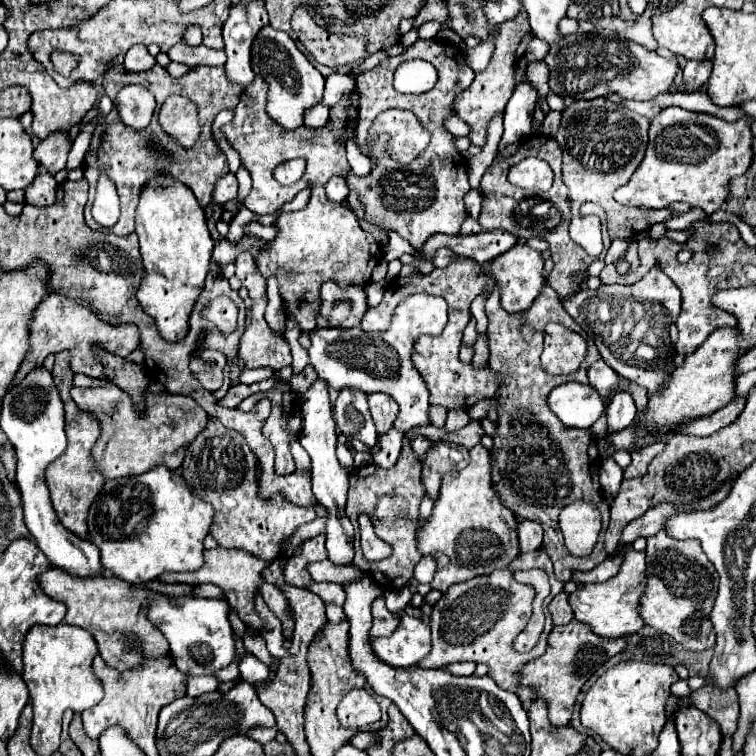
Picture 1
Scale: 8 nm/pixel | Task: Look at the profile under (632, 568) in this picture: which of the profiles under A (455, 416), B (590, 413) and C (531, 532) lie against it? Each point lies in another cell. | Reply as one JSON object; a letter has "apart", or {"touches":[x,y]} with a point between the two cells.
{"A":"apart","B":"apart","C":"apart"}

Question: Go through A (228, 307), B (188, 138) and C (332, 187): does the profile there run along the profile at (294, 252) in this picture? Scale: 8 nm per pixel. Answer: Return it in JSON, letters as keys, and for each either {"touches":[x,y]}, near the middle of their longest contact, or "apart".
{"A":"apart","B":"apart","C":{"touches":[330,199]}}

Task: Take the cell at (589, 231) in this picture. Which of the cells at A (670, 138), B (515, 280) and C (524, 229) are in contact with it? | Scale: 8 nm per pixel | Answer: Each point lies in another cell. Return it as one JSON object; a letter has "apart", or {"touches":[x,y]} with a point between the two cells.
{"A":{"touches":[631,176]},"B":"apart","C":{"touches":[570,203]}}

